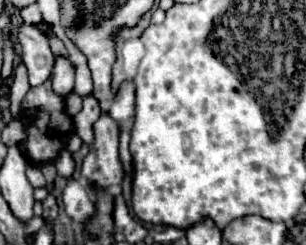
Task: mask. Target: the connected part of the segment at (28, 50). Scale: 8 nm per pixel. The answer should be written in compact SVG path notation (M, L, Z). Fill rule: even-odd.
M20 24L16 30L16 38L22 48L22 60L28 68L30 86L40 86L44 82L44 68L52 70L54 64L54 56L46 42L46 36L36 26Z

